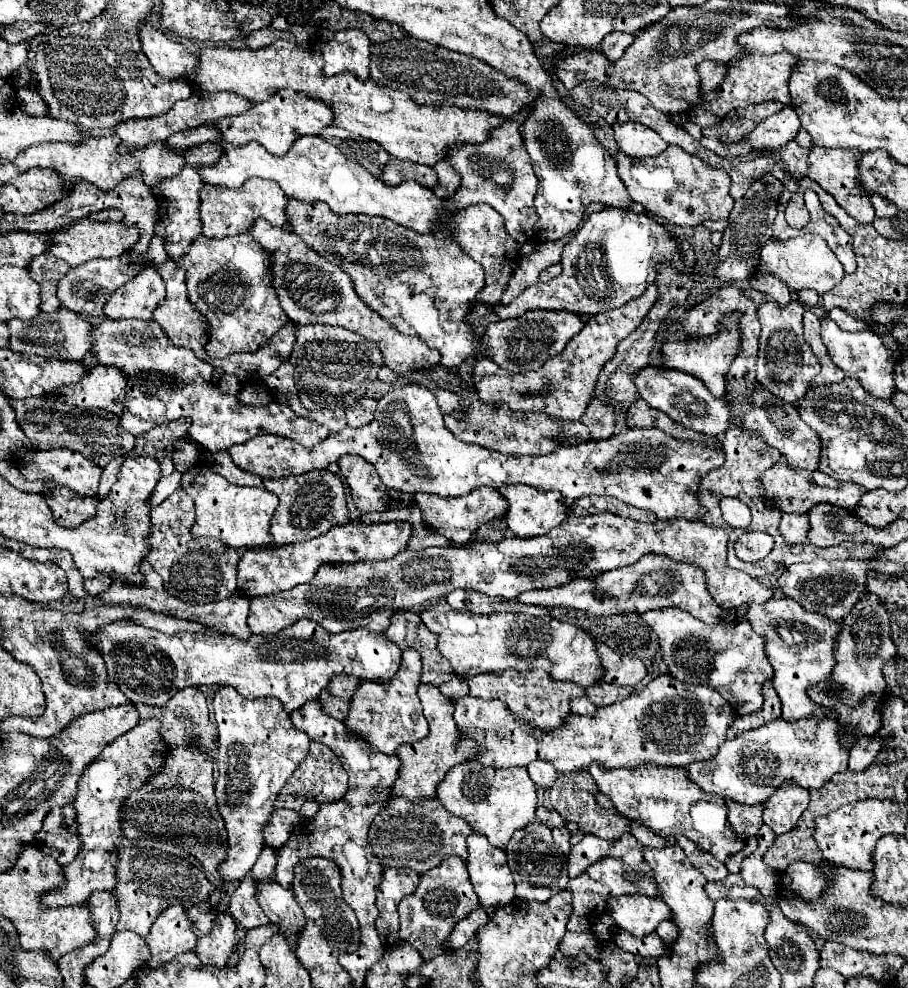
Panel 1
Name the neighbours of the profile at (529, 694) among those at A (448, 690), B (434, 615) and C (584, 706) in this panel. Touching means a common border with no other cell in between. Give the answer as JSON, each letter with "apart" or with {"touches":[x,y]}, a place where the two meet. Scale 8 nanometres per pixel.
{"A":{"touches":[468,687]},"B":{"touches":[530,669]},"C":{"touches":[572,699]}}

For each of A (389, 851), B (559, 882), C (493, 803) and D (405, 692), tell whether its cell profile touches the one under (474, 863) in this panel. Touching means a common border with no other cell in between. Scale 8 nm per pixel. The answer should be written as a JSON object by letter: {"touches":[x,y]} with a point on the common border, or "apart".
{"A":{"touches":[466,847]},"B":{"touches":[510,872]},"C":{"touches":[487,839]},"D":"apart"}

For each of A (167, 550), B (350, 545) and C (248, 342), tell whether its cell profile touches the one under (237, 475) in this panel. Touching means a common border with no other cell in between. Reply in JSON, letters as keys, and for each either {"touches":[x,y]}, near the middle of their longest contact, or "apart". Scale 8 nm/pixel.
{"A":"apart","B":{"touches":[314,537]},"C":"apart"}

